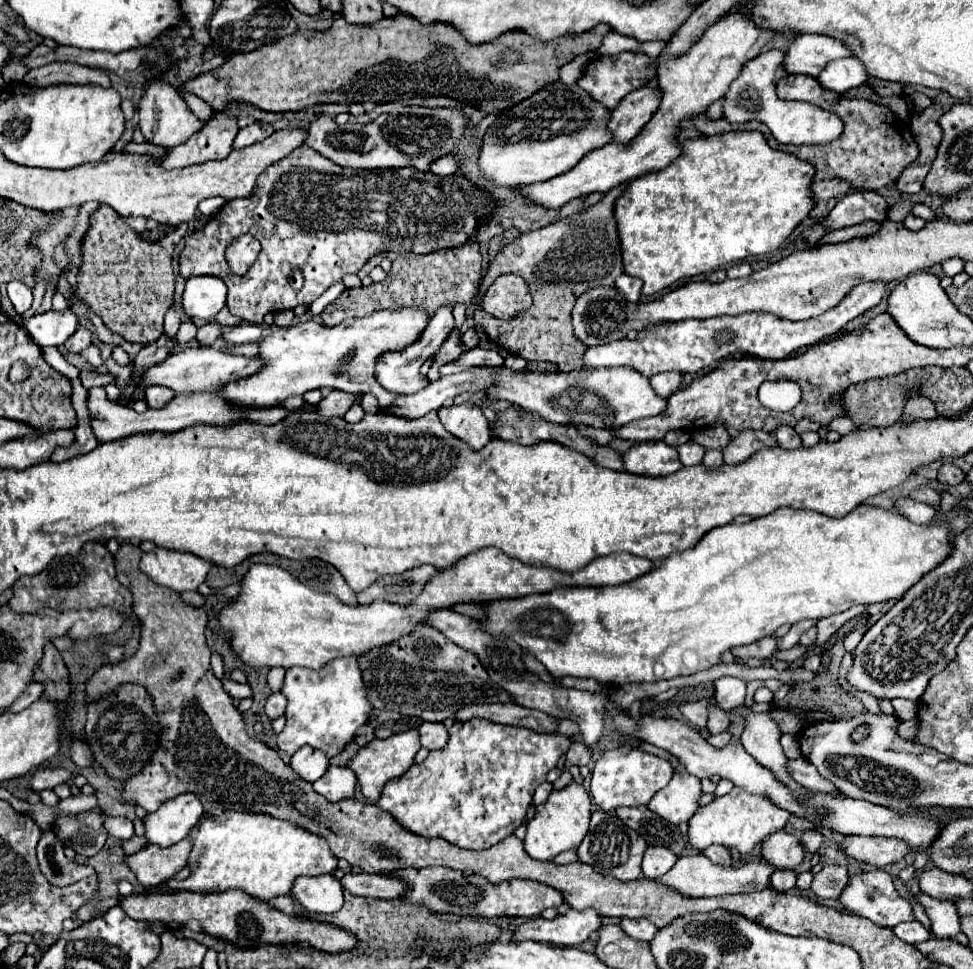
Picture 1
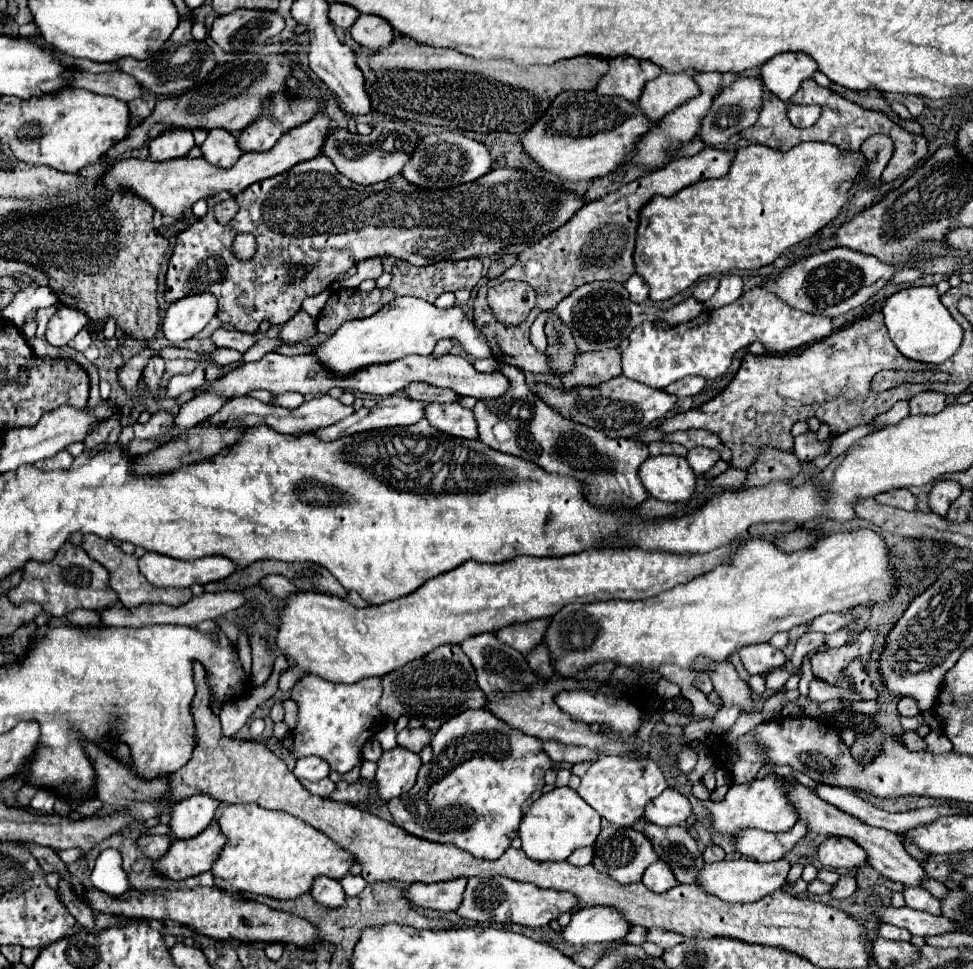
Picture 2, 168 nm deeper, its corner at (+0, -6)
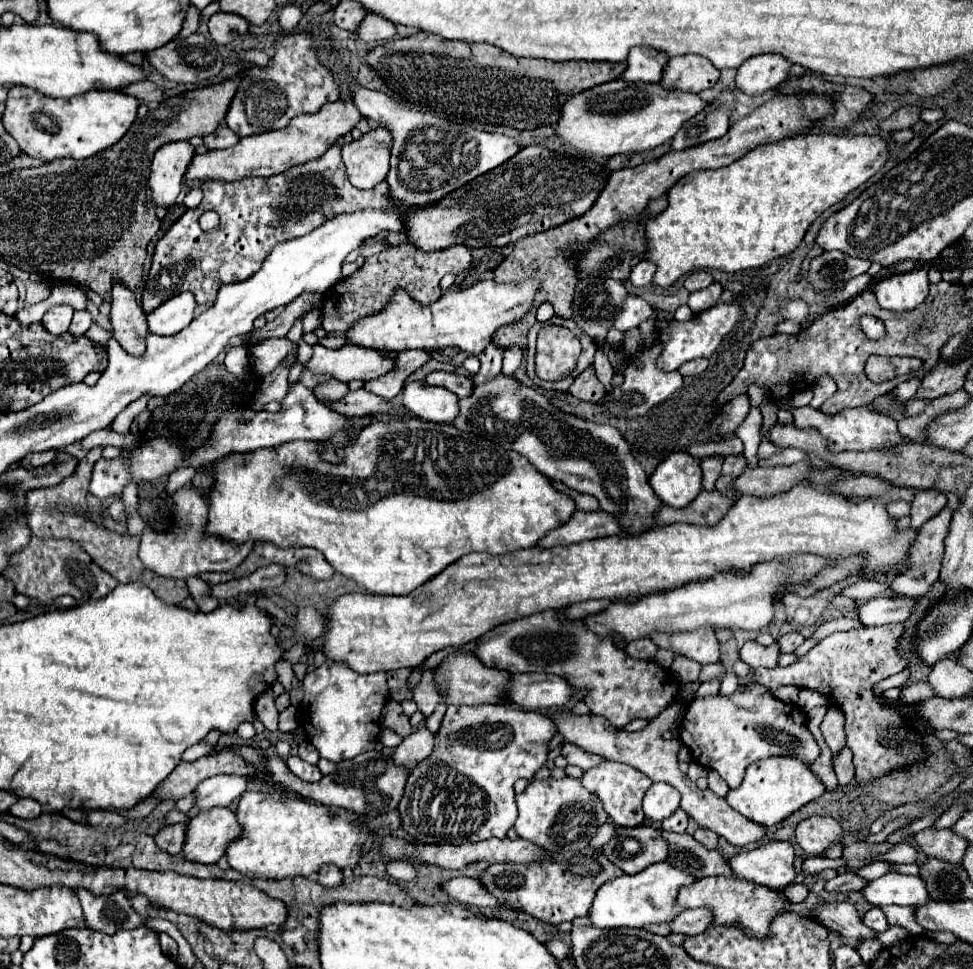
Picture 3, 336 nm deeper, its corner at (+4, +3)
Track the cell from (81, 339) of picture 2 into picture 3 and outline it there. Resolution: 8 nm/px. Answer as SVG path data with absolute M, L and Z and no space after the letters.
M76 311L74 313L74 319L72 319L72 325L70 325L70 333L72 335L84 335L86 331L88 331L88 327L92 325L92 317L90 317L90 313L88 311Z

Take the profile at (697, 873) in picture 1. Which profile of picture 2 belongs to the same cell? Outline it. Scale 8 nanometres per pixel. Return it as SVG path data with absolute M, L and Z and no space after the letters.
M786 858L776 862L756 862L756 860L722 860L714 864L706 864L706 868L700 872L700 886L714 894L716 898L724 902L756 902L776 890L780 890L786 884L790 872L790 862Z

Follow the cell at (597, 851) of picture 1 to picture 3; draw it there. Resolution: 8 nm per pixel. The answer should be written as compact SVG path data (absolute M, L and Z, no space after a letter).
M648 825L616 827L616 835L600 849L600 853L628 875L664 861L668 855L666 841L658 835L658 829Z

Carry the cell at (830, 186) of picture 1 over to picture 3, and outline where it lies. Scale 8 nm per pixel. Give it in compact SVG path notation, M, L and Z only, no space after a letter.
M900 107L898 111L894 111L888 119L884 119L880 123L880 129L884 133L894 133L898 129L908 129L912 127L916 121L918 121L918 113L920 113L920 107Z

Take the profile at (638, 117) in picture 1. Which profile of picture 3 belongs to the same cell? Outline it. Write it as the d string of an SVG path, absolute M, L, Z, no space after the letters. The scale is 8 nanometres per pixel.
M684 55L668 61L668 65L662 71L660 85L666 91L698 95L704 89L714 87L718 77L720 77L720 71L708 59L702 59L698 55Z

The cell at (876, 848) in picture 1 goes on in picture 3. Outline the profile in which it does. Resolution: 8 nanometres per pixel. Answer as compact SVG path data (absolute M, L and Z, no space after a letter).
M808 817L796 827L796 841L808 855L822 857L824 851L834 845L842 843L844 829L842 825L832 817Z

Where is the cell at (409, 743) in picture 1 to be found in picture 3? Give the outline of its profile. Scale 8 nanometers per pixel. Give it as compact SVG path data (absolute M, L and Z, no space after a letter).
M420 727L420 731L414 731L412 735L404 737L398 747L394 747L392 761L394 765L412 771L420 761L424 761L434 747L434 735Z

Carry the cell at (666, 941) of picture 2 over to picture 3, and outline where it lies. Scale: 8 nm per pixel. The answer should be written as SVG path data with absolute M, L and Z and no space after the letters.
M688 909L688 911L682 911L676 919L672 919L668 923L668 927L672 929L672 933L698 935L708 929L710 919L712 919L712 915L706 909Z

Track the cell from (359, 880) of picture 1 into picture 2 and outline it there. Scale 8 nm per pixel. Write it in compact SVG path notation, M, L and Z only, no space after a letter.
M466 878L434 882L434 884L416 882L408 886L408 898L422 908L432 908L440 912L456 912L458 906L462 904L464 888L466 888Z

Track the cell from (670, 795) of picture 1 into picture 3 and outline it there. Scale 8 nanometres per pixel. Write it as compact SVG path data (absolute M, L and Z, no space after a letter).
M652 783L644 795L644 813L652 821L664 821L680 805L680 795L674 787L666 783Z

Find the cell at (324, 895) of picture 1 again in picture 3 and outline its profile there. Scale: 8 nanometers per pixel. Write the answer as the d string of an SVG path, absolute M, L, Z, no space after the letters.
M322 865L318 871L318 883L322 887L338 887L342 883L342 871L334 865Z

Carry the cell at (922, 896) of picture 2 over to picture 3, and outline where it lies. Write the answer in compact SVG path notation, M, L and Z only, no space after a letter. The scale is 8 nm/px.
M886 873L864 887L864 897L876 905L912 905L918 907L928 901L926 881L914 875L900 875L900 873Z

